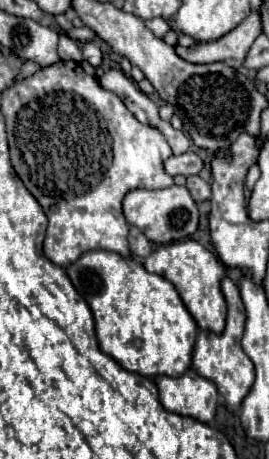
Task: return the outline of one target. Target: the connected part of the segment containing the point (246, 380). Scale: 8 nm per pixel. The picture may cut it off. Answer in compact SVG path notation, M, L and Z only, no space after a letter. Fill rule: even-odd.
M225 276L221 280L221 292L227 302L227 326L221 336L211 334L211 332L199 332L197 342L193 346L193 368L199 376L215 382L219 394L225 398L227 410L235 412L241 406L245 394L249 394L249 390L253 386L253 362L241 348L241 336L243 336L243 326L245 326L245 308L243 308L239 288L235 286L235 282L231 278Z

